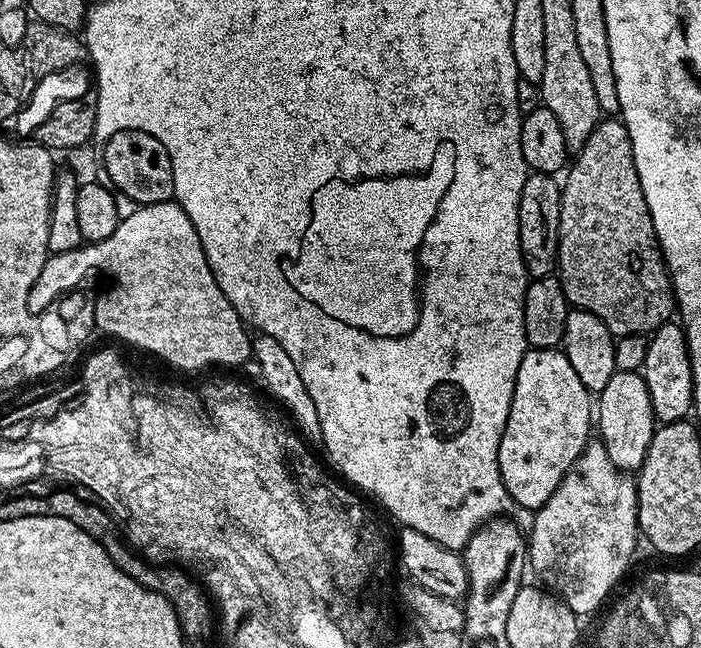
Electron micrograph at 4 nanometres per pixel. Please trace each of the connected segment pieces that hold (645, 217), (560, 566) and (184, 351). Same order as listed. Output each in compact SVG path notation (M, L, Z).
M601 119L594 126L590 138L586 138L586 146L575 153L567 172L568 177L563 177L560 189L560 249L556 255L558 279L564 297L572 308L581 308L602 318L613 337L655 332L673 319L676 298L672 294L672 277L664 267L664 255L656 241L646 194L642 194L630 134L623 120Z
M589 442L562 482L558 482L558 490L550 494L541 508L535 509L533 516L536 517L532 520L532 536L530 532L527 545L530 568L540 575L539 583L555 593L580 618L587 612L598 611L600 603L611 594L612 587L623 578L636 552L640 523L635 479L610 462L604 444Z
M175 202L145 204L131 210L133 212L121 219L118 230L114 230L110 238L97 244L85 243L66 254L49 255L48 261L42 266L38 282L34 282L30 290L28 307L33 310L46 308L64 293L79 289L83 285L80 283L92 271L105 272L112 279L112 289L95 301L95 327L100 332L109 332L110 335L117 336L144 352L153 352L158 359L165 360L176 368L185 368L188 372L208 368L211 364L249 363L252 354L249 329L226 294L222 294L206 262L202 242L198 242L198 230L194 230L190 218L186 218L184 211Z

